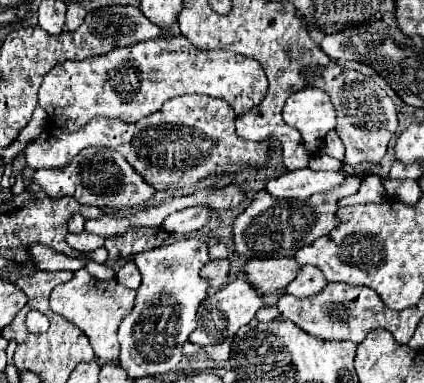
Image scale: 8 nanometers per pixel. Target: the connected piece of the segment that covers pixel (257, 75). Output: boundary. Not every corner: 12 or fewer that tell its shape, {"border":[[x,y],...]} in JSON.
{"border":[[164,35],[56,65],[54,127],[136,123],[188,93],[240,115],[264,99],[256,59]]}

